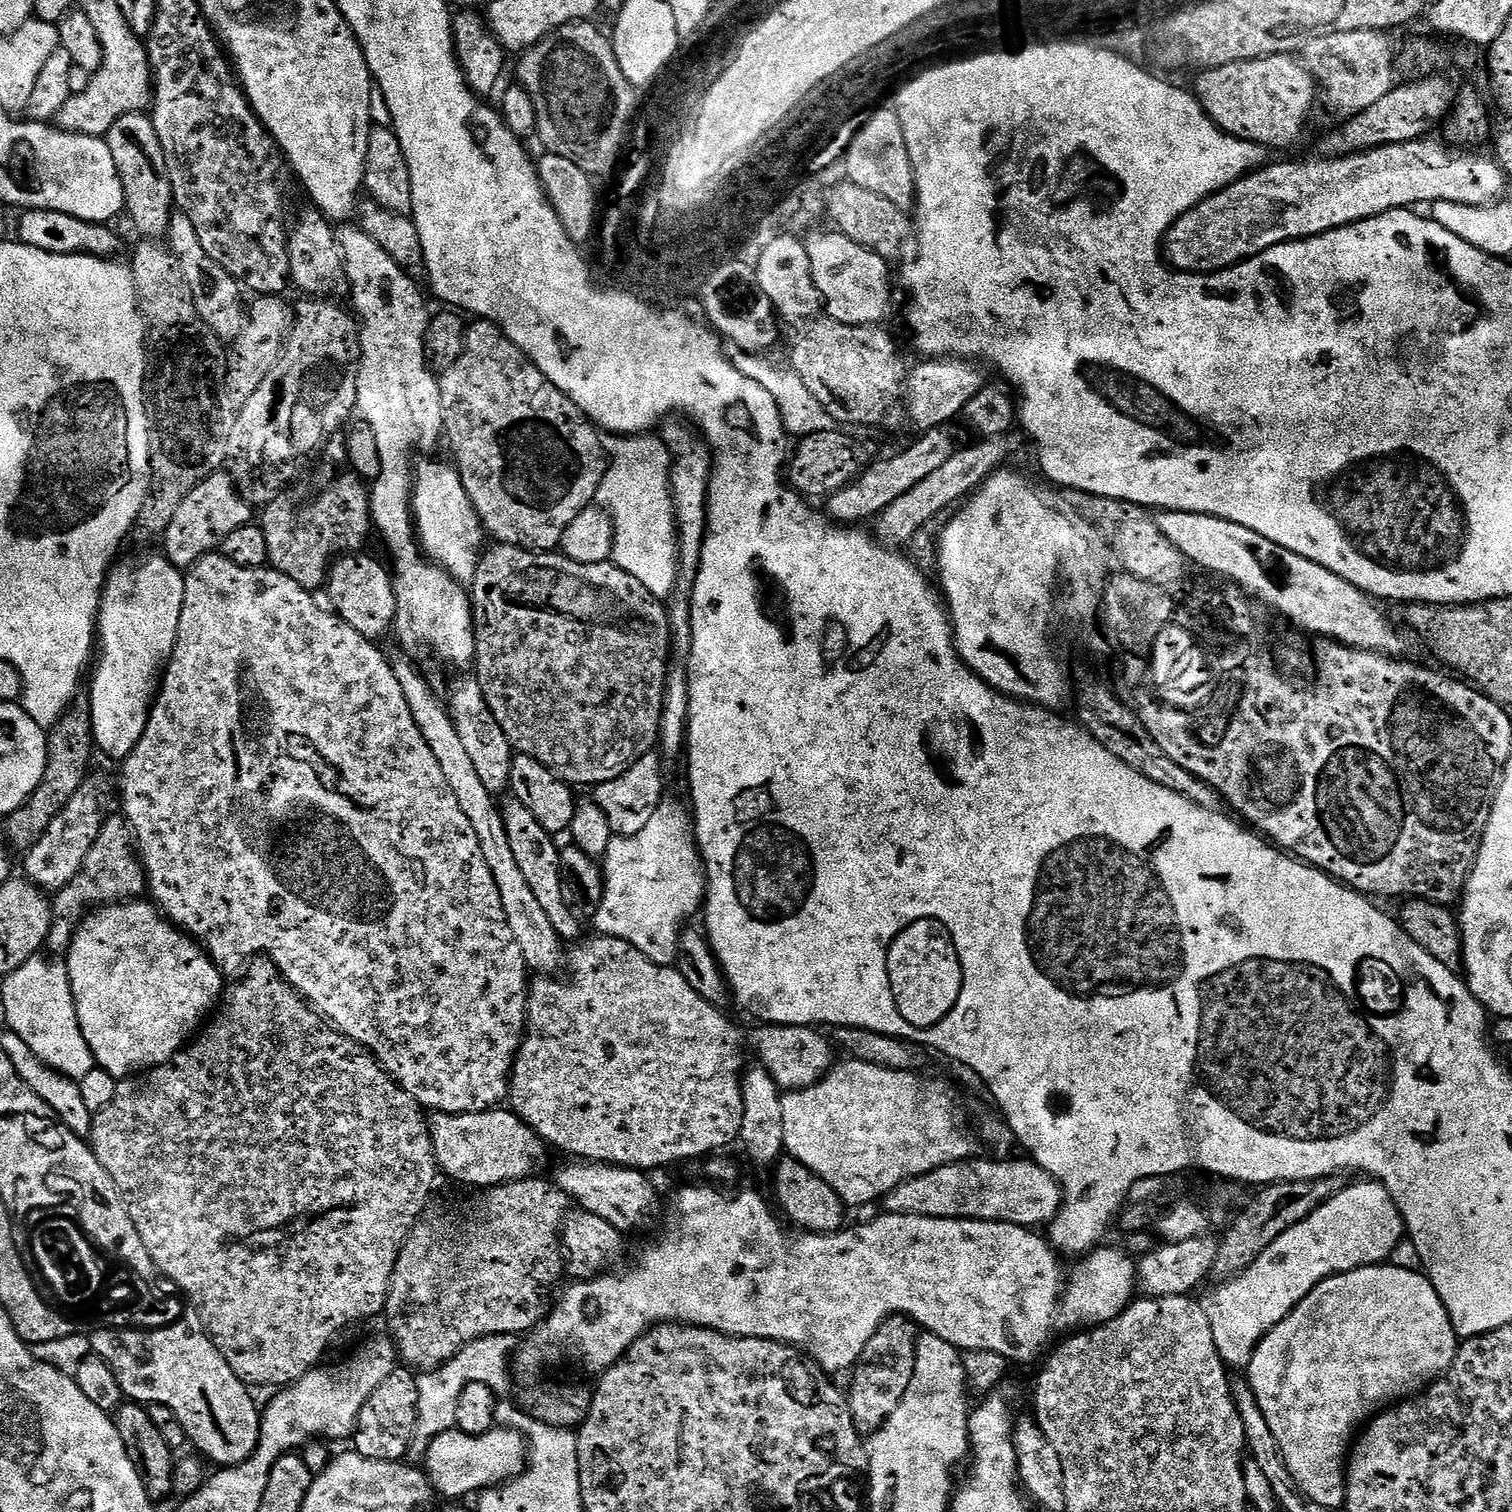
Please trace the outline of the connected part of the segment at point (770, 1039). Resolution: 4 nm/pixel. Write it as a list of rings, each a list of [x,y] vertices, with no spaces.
[[[768,1024],[756,1032],[756,1048],[760,1051],[763,1067],[784,1092],[797,1092],[819,1082],[834,1067],[834,1044],[823,1036],[823,1031],[812,1026],[793,1024]]]

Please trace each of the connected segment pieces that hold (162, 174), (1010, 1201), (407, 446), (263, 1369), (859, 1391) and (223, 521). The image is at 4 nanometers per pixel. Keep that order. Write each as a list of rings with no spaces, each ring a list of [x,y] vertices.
[[[135,112],[118,118],[118,122],[110,126],[106,139],[110,158],[114,158],[114,166],[122,182],[126,216],[132,219],[132,224],[141,232],[139,234],[141,237],[167,237],[174,201],[170,174],[166,166],[166,154],[162,150],[162,142],[158,142],[158,134],[154,130],[151,115]]]
[[[977,1158],[959,1160],[957,1164],[947,1164],[941,1168],[936,1168],[933,1172],[927,1172],[921,1176],[914,1177],[913,1180],[902,1182],[894,1190],[890,1190],[882,1201],[883,1211],[885,1213],[893,1212],[894,1214],[906,1214],[907,1216],[929,1216],[930,1218],[954,1218],[955,1220],[997,1220],[998,1222],[1006,1222],[1007,1224],[1017,1224],[1023,1228],[1035,1229],[1036,1224],[1051,1225],[1053,1218],[1060,1213],[1060,1208],[1064,1204],[1064,1192],[1060,1188],[1060,1184],[1046,1170],[1042,1170],[1042,1166],[1038,1166],[1035,1160],[1031,1158],[1023,1158],[1024,1160],[1008,1160],[1012,1158],[996,1158],[1000,1160],[976,1160]]]
[[[359,226],[336,228],[336,240],[344,255],[347,287],[352,287],[352,304],[359,320],[360,369],[356,371],[356,412],[370,424],[377,439],[381,472],[370,488],[372,522],[375,531],[388,540],[392,524],[406,512],[405,497],[410,492],[408,452],[432,448],[442,440],[444,419],[437,373],[430,367],[424,336],[430,311],[417,281],[394,262],[369,234]]]
[[[267,956],[255,957],[243,969],[242,975],[244,977],[237,984],[229,983],[225,987],[224,995],[220,997],[214,1015],[203,1025],[199,1035],[187,1046],[181,1048],[179,1054],[173,1060],[168,1060],[157,1066],[157,1068],[149,1068],[147,1072],[133,1074],[117,1083],[114,1102],[110,1102],[110,1106],[106,1106],[106,1110],[95,1113],[92,1117],[90,1147],[92,1153],[98,1158],[98,1162],[102,1162],[106,1174],[110,1174],[116,1189],[122,1194],[130,1218],[134,1222],[134,1230],[138,1230],[138,1238],[142,1238],[146,1250],[150,1250],[150,1258],[154,1262],[157,1273],[161,1277],[164,1275],[166,1279],[173,1280],[192,1299],[193,1306],[197,1308],[193,1309],[198,1313],[200,1321],[204,1324],[204,1331],[214,1342],[214,1346],[218,1346],[222,1358],[226,1358],[226,1362],[230,1362],[230,1366],[238,1373],[241,1380],[249,1386],[255,1386],[255,1384],[291,1386],[298,1383],[307,1372],[313,1371],[319,1365],[316,1363],[323,1358],[328,1343],[343,1328],[348,1328],[351,1324],[358,1323],[359,1320],[368,1320],[371,1316],[378,1315],[379,1312],[381,1315],[385,1311],[394,1266],[398,1262],[398,1254],[402,1250],[404,1239],[412,1233],[412,1227],[415,1226],[416,1221],[425,1215],[426,1209],[424,1207],[427,1206],[428,1199],[432,1196],[432,1187],[436,1184],[436,1176],[438,1177],[438,1165],[434,1154],[434,1146],[432,1145],[430,1120],[425,1109],[420,1107],[420,1103],[414,1097],[406,1094],[406,1090],[392,1079],[392,1075],[383,1068],[380,1061],[367,1048],[363,1048],[358,1042],[351,1040],[349,1036],[337,1032],[324,1017],[319,1016],[315,1008],[301,996],[299,990],[285,978],[274,961],[269,960]]]
[[[889,1316],[882,1326],[878,1326],[874,1338],[866,1342],[866,1350],[862,1350],[860,1361],[851,1369],[852,1392],[848,1396],[852,1421],[856,1423],[856,1431],[861,1437],[868,1438],[877,1432],[888,1421],[890,1414],[898,1410],[906,1390],[910,1390],[910,1378],[914,1378],[917,1339],[916,1321],[906,1316]]]
[[[227,471],[215,472],[210,478],[206,478],[194,490],[190,490],[188,497],[178,506],[178,514],[174,514],[174,522],[170,522],[168,529],[162,537],[163,555],[168,561],[181,570],[187,570],[206,555],[215,553],[220,543],[229,534],[234,534],[238,526],[246,526],[253,523],[253,505],[248,504],[236,492],[232,477]]]

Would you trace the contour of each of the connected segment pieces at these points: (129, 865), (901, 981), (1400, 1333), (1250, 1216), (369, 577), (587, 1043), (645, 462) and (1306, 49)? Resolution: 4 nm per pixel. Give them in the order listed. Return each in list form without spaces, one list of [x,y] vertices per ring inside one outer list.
[[[109,815],[98,838],[94,838],[94,846],[90,846],[90,854],[86,854],[86,862],[82,862],[82,870],[78,870],[72,881],[55,893],[47,951],[52,954],[67,953],[81,920],[93,909],[106,904],[135,901],[143,897],[140,895],[145,895],[147,886],[148,876],[144,872],[143,864],[140,863],[132,828],[123,815]]]
[[[916,916],[916,920],[908,920],[908,924],[897,930],[884,948],[884,977],[888,984],[888,998],[892,999],[892,1008],[896,1008],[896,1016],[900,1016],[901,1022],[908,1023],[912,1030],[938,1026],[938,1022],[958,1006],[964,997],[964,984],[968,984],[964,956],[960,953],[960,944],[956,944],[952,924],[940,920],[940,916]]]
[[[1392,1263],[1365,1264],[1362,1268],[1355,1268],[1349,1272],[1337,1272],[1335,1276],[1323,1280],[1314,1290],[1310,1290],[1310,1294],[1285,1320],[1278,1322],[1278,1326],[1274,1326],[1264,1335],[1264,1339],[1252,1353],[1252,1360],[1246,1369],[1247,1382],[1254,1390],[1254,1398],[1258,1398],[1258,1406],[1262,1406],[1262,1414],[1266,1422],[1270,1422],[1270,1430],[1274,1430],[1274,1438],[1278,1438],[1278,1446],[1290,1474],[1296,1479],[1296,1484],[1308,1499],[1330,1510],[1344,1508],[1346,1457],[1350,1452],[1349,1445],[1353,1443],[1361,1425],[1371,1421],[1389,1406],[1423,1393],[1428,1385],[1440,1379],[1448,1371],[1456,1357],[1458,1337],[1452,1329],[1452,1320],[1448,1316],[1442,1298],[1438,1298],[1438,1290],[1434,1290],[1434,1286],[1423,1271],[1415,1267],[1414,1269],[1399,1268]]]
[[[1325,1176],[1323,1180],[1286,1180],[1283,1184],[1261,1187],[1257,1191],[1260,1193],[1233,1218],[1232,1225],[1230,1220],[1223,1229],[1224,1238],[1222,1236],[1218,1242],[1213,1273],[1220,1278],[1231,1278],[1245,1272],[1282,1233],[1305,1220],[1314,1209],[1322,1207],[1331,1196],[1342,1191],[1346,1184],[1340,1180],[1343,1179]]]
[[[345,554],[333,563],[326,581],[332,611],[367,640],[380,642],[396,623],[396,589],[393,577],[372,556]]]
[[[601,934],[594,936],[593,940],[581,939],[575,945],[577,948],[573,950],[572,956],[570,952],[572,977],[569,980],[536,978],[531,981],[528,990],[528,1027],[524,1029],[524,1040],[520,1044],[516,1061],[512,1064],[508,1085],[511,1111],[521,1116],[553,1149],[561,1148],[562,1151],[569,1152],[572,1155],[569,1157],[572,1158],[615,1164],[622,1168],[649,1170],[648,1168],[664,1168],[667,1164],[680,1164],[683,1160],[699,1161],[724,1150],[727,1144],[735,1145],[742,1130],[744,1098],[740,1085],[746,1068],[744,1040],[740,1037],[739,1030],[724,1017],[725,1013],[721,1009],[706,1002],[706,998],[702,998],[702,994],[698,994],[698,990],[694,990],[694,986],[682,978],[679,968],[656,965],[629,941]]]
[[[656,434],[613,435],[606,452],[610,463],[595,503],[612,517],[616,530],[611,563],[638,578],[650,594],[667,598],[681,579],[676,510],[672,507],[672,455]]]
[[[1354,30],[1353,32],[1331,32],[1325,36],[1313,36],[1303,45],[1303,59],[1309,72],[1318,77],[1322,96],[1328,99],[1328,104],[1336,112],[1341,112],[1341,117],[1348,118],[1353,114],[1366,110],[1378,102],[1386,94],[1390,94],[1394,87],[1392,81],[1392,68],[1394,72],[1394,48],[1388,41],[1389,37],[1383,32],[1371,32],[1370,30]]]

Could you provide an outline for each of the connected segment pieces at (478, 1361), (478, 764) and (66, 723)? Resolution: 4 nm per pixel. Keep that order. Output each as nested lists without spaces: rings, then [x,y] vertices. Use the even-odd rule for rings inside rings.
[[[486,1335],[468,1343],[454,1358],[447,1360],[442,1367],[429,1369],[417,1375],[418,1418],[415,1419],[414,1434],[408,1456],[421,1459],[428,1452],[429,1444],[438,1433],[453,1431],[458,1414],[458,1399],[470,1382],[489,1385],[498,1398],[504,1398],[510,1390],[510,1370],[518,1348],[515,1335]]]
[[[474,678],[458,680],[452,686],[452,697],[447,697],[447,707],[452,714],[452,721],[462,737],[462,743],[467,750],[474,770],[478,770],[478,778],[482,778],[485,786],[493,794],[507,793],[509,791],[512,770],[512,757],[514,749],[512,743],[506,738],[502,726],[490,712],[490,706],[486,706],[486,698],[482,694],[482,686]]]
[[[84,694],[77,695],[68,706],[67,712],[48,732],[48,761],[46,774],[42,774],[42,782],[38,782],[38,790],[30,794],[30,798],[14,814],[6,817],[6,831],[9,845],[17,853],[27,854],[46,834],[46,826],[58,818],[58,814],[78,794],[78,786],[82,786],[89,779],[88,763],[94,753],[92,738],[92,705],[89,697]],[[17,848],[17,849],[16,849]]]

